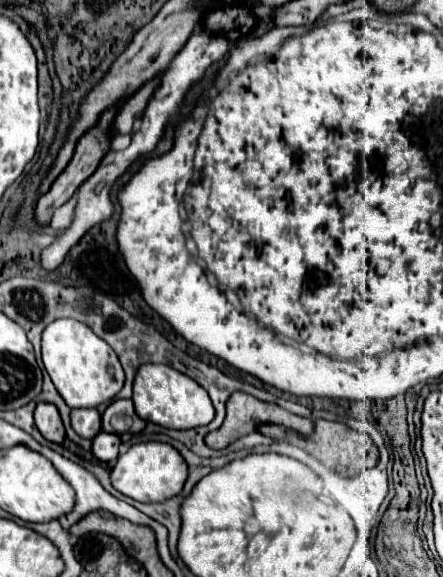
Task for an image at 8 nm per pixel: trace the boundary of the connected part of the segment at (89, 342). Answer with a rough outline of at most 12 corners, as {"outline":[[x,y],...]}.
{"outline":[[55,319],[43,365],[65,403],[111,401],[125,375],[91,327]]}

